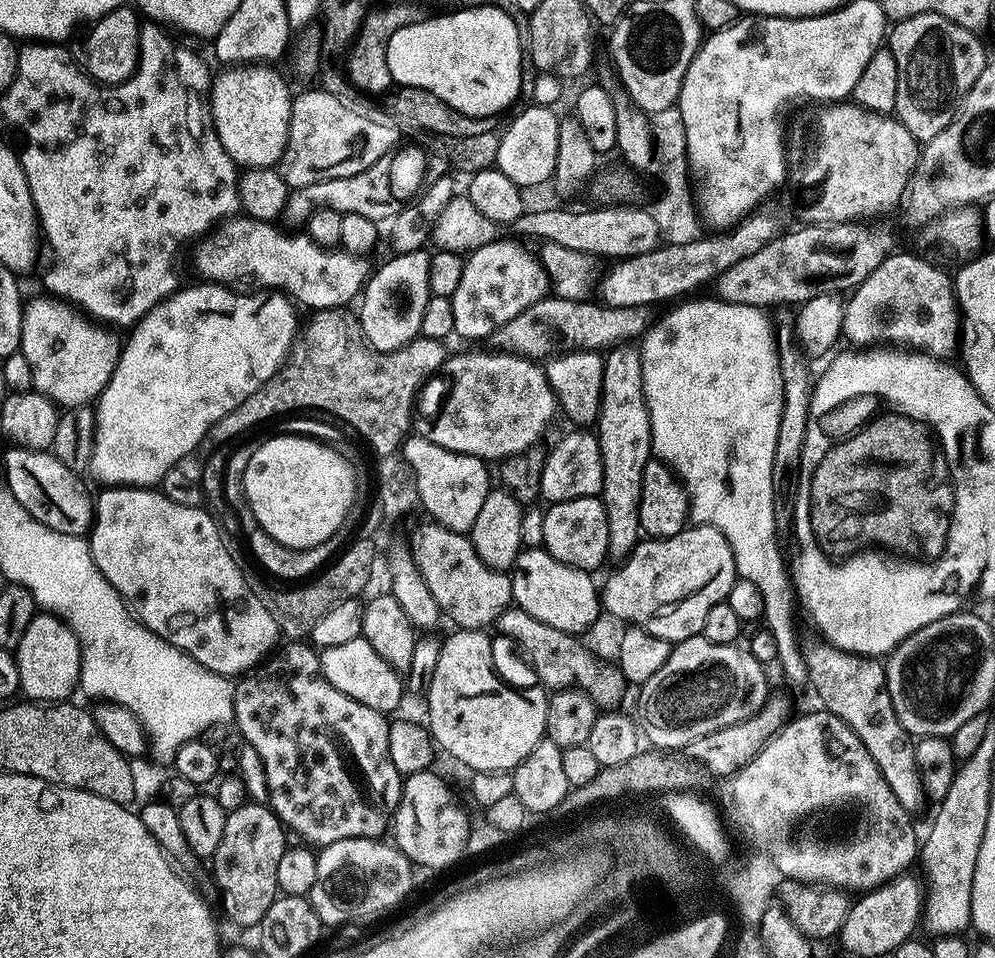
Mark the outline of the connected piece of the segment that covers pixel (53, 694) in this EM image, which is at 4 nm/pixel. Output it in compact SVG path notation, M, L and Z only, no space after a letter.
M38 614L30 622L30 626L26 626L26 632L22 634L22 642L18 642L18 646L15 650L16 661L18 662L18 678L20 679L20 692L23 693L29 701L32 702L64 702L69 699L68 696L73 691L77 691L78 685L80 683L80 642L77 640L76 635L72 633L71 628L60 619L59 616L55 614Z

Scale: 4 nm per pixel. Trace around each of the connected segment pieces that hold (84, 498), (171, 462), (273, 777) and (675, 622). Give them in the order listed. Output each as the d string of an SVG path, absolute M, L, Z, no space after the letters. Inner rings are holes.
M23 446L9 447L9 452L4 456L4 476L8 479L7 491L22 502L24 509L32 515L42 526L50 526L50 530L58 530L58 534L70 534L71 536L87 537L94 519L94 500L88 497L88 488L83 484L81 477L74 470L70 470L51 451L37 450Z
M200 282L204 284L200 284L197 286L197 288L184 288L181 287L179 290L172 293L171 296L168 297L168 299L164 300L160 304L154 305L154 307L151 308L151 310L145 314L141 320L136 321L134 327L131 329L132 337L129 338L128 344L127 340L126 343L123 345L121 354L120 354L120 361L116 364L116 369L114 370L114 374L110 378L110 382L108 385L105 386L103 392L100 393L98 397L98 403L95 405L94 411L96 414L96 444L92 448L92 462L90 465L90 472L91 475L96 475L98 479L101 480L101 485L104 486L156 486L161 483L164 479L164 475L171 470L173 466L179 465L181 463L180 459L183 458L183 456L188 456L191 454L192 451L195 450L196 447L199 446L201 443L202 445L205 443L206 437L208 435L208 429L212 427L213 424L216 424L221 420L223 416L226 414L230 414L230 410L234 410L238 406L242 406L242 402L246 398L250 398L250 394L254 394L256 391L261 388L264 383L269 380L276 371L280 369L281 364L284 363L290 349L287 348L286 342L294 342L297 339L298 332L288 332L290 328L298 328L298 320L288 320L288 314L286 314L286 322L284 322L284 326L280 328L280 300L283 296L285 296L285 293L276 290L273 291L271 294L268 294L268 297L265 298L265 300L259 300L256 296L239 296L236 292L231 292L231 287L228 286L221 286L219 283L216 282ZM262 354L266 354L268 356L268 360L270 360L270 366L266 368L266 370L262 370L260 368L260 356Z
M311 643L285 645L271 658L241 675L234 684L234 728L244 735L243 743L258 750L268 783L267 803L285 829L296 832L301 841L312 846L359 836L367 840L383 837L383 832L385 835L389 831L402 787L400 771L394 766L388 749L389 717L330 686L320 673L320 658Z
M709 524L685 527L670 538L644 538L627 553L624 565L602 584L602 608L605 613L617 616L628 626L644 628L650 634L669 642L679 642L703 633L706 614L713 606L725 603L738 579L734 554L726 538Z

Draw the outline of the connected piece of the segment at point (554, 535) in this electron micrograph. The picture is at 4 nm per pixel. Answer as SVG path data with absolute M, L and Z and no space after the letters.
M595 496L574 498L566 502L548 504L542 522L543 549L558 562L574 566L589 574L610 556L608 551L608 519L603 499Z

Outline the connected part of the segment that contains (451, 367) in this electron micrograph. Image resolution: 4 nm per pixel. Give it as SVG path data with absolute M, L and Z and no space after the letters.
M464 352L461 356L449 355L444 361L443 375L452 379L452 389L436 416L436 421L426 429L430 442L451 452L487 457L488 445L492 453L516 456L530 447L544 432L544 427L558 412L557 398L548 385L545 369L539 363L515 354L495 356L492 352Z

